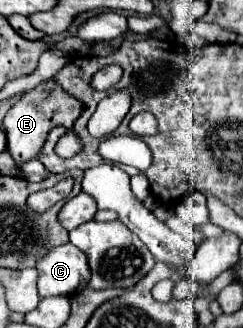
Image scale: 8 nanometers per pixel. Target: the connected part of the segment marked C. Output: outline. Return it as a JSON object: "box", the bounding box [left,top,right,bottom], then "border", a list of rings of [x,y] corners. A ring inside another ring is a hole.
{"box":[36,243,90,297],"border":[[[72,243],[52,247],[36,263],[36,269],[40,297],[80,293],[88,285],[90,277],[86,255]]]}

